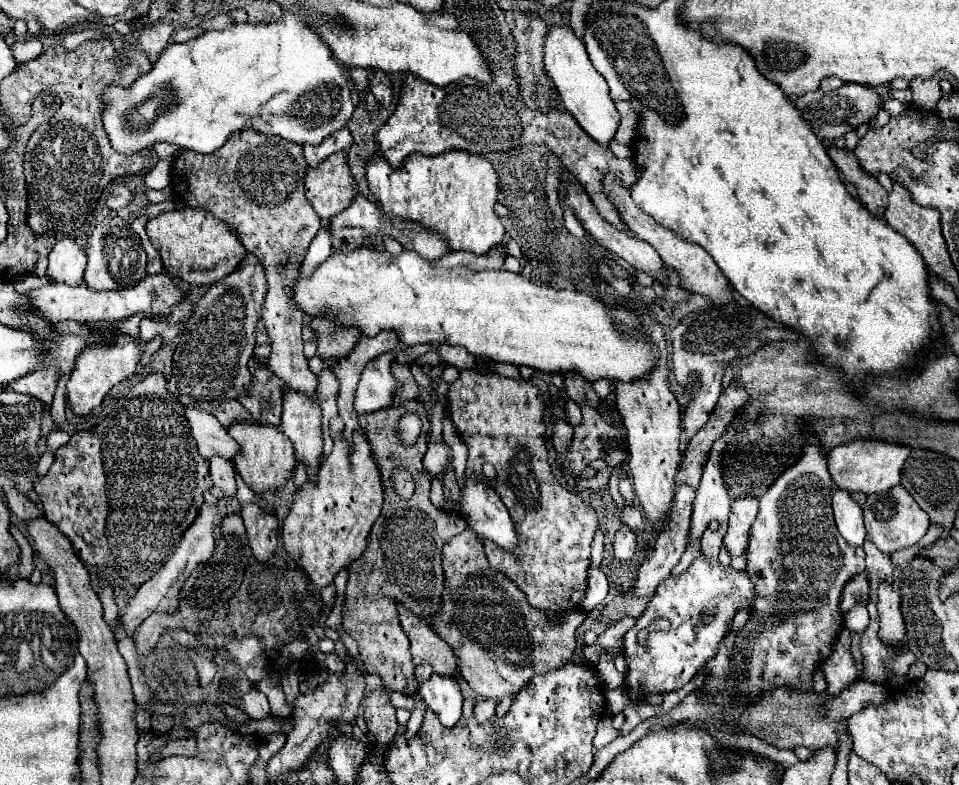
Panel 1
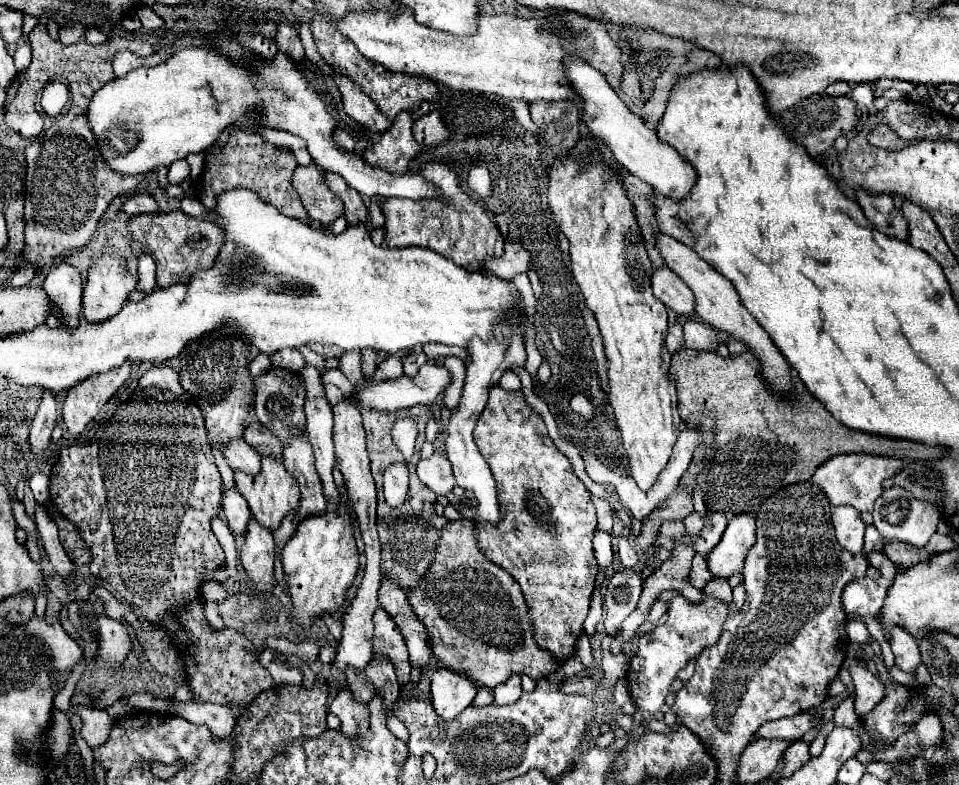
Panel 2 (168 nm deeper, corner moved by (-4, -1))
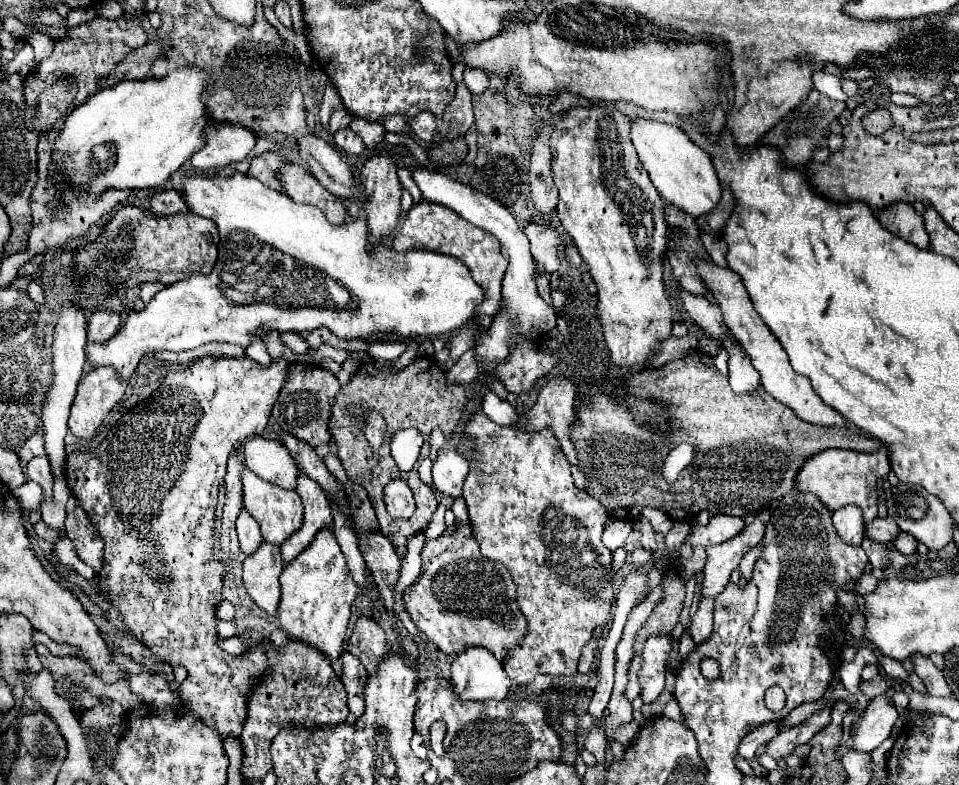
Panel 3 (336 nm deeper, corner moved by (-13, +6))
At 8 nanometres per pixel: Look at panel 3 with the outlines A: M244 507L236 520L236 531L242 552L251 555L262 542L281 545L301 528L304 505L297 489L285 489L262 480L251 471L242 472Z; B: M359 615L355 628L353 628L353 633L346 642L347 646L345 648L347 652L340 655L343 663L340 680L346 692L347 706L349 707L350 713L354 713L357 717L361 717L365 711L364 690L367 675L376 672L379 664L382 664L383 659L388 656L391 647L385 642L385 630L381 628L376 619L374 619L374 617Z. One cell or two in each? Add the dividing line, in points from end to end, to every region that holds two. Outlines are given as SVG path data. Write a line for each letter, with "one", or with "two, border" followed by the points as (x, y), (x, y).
A: two, border (245, 507), (257, 522), (264, 541)
B: two, border (347, 652), (352, 654), (368, 673)

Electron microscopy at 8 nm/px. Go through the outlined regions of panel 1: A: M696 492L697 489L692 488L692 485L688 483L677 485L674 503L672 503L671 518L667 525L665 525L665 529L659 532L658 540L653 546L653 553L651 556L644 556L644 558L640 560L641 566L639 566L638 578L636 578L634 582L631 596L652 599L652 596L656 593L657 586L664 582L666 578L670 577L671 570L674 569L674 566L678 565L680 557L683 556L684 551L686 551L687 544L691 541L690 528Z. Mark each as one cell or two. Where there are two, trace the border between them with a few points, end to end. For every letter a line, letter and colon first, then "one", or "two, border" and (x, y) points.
A: one

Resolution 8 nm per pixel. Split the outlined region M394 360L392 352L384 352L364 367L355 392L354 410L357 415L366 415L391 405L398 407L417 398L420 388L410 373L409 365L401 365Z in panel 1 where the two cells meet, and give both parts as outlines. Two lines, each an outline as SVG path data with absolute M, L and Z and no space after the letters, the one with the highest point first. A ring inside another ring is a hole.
M392 352L368 362L360 377L354 400L357 415L366 415L391 406L397 382L391 374Z
M395 361L391 362L391 374L397 382L397 389L391 402L392 407L401 406L401 404L417 398L420 388L410 372L409 365L401 365Z

